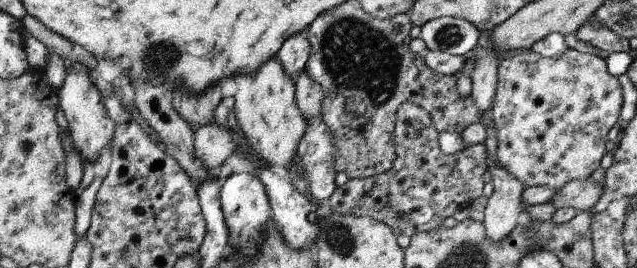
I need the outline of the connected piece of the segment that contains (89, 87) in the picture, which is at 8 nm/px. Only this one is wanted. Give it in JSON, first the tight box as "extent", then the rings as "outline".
{"extent":[60,63,115,163],"outline":[[[82,63],[66,64],[68,77],[64,79],[62,87],[60,87],[60,109],[64,111],[64,115],[68,121],[69,135],[73,142],[73,147],[78,153],[82,161],[95,163],[98,161],[100,154],[105,147],[110,147],[112,138],[115,137],[115,123],[106,115],[107,107],[104,107],[102,95],[92,83],[90,79],[90,71],[86,65]]]}

